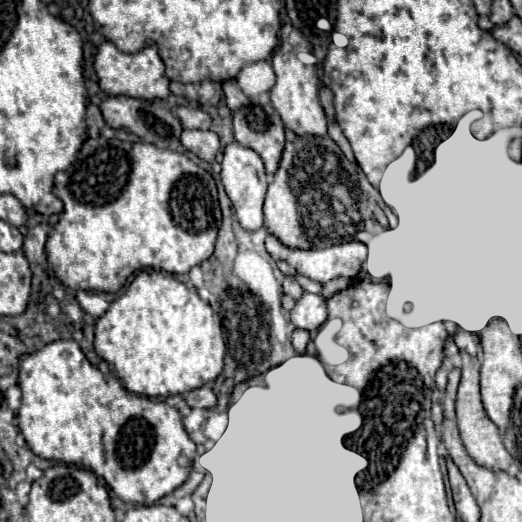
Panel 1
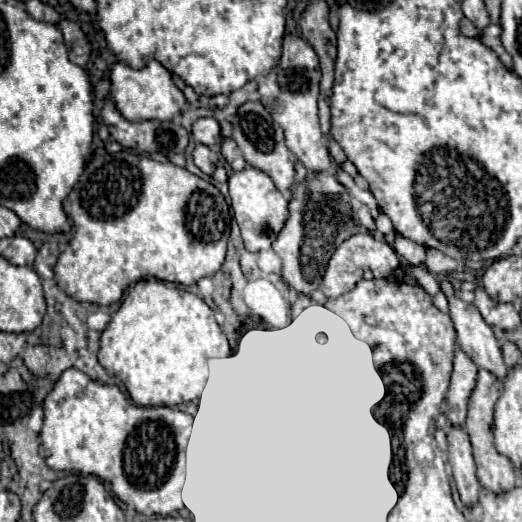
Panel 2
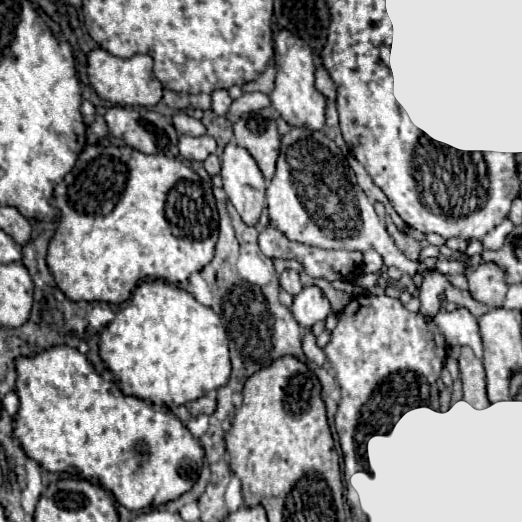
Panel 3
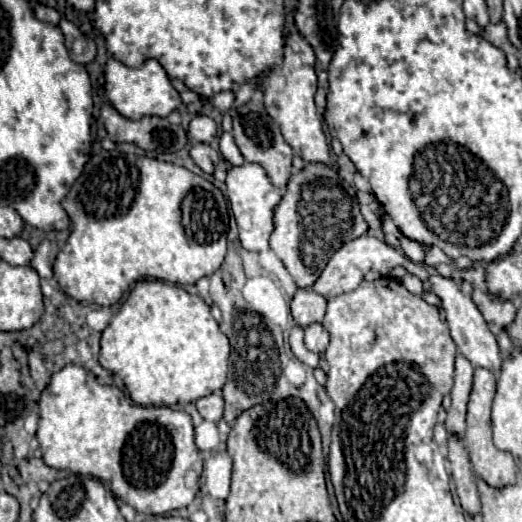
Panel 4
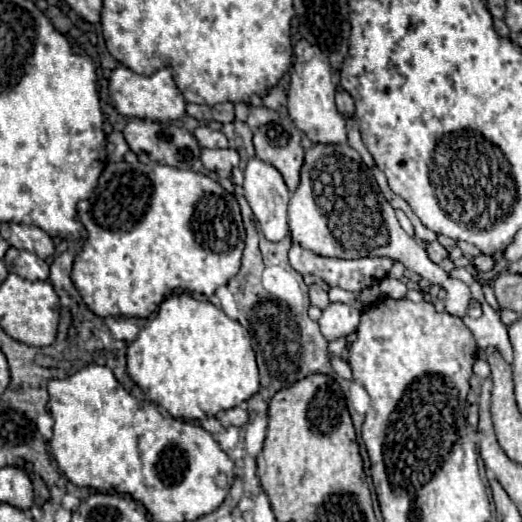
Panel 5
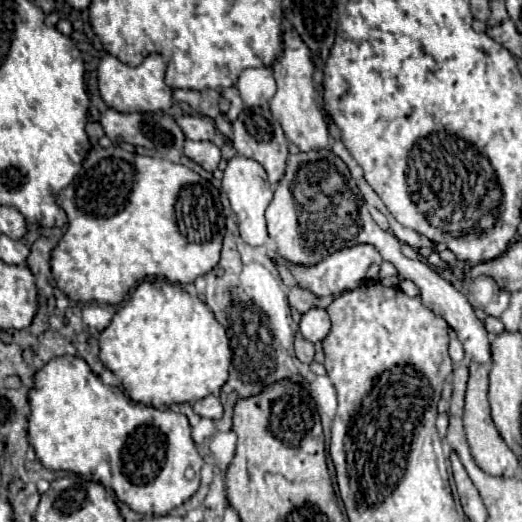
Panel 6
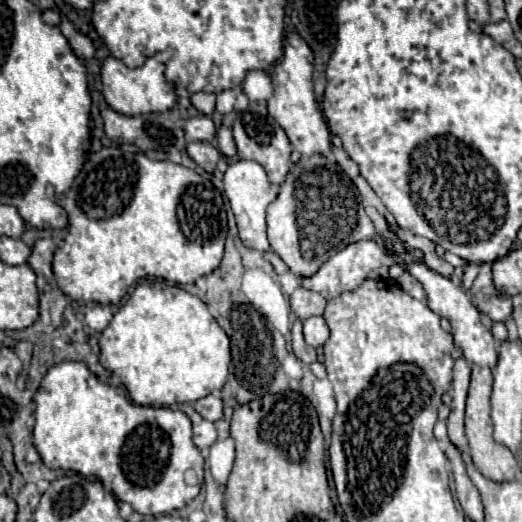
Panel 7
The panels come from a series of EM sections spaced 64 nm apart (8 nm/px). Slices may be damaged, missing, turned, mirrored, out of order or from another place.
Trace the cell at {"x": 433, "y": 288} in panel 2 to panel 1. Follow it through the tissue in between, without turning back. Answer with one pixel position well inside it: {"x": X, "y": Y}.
{"x": 324, "y": 266}

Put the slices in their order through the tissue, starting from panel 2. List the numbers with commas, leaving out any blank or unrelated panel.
2, 4, 7, 6, 1, 5, 3

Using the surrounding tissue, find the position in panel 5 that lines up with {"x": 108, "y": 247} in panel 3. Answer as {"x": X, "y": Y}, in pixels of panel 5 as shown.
{"x": 132, "y": 261}

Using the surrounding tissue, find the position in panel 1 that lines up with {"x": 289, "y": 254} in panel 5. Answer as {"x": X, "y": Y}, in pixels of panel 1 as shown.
{"x": 262, "y": 237}

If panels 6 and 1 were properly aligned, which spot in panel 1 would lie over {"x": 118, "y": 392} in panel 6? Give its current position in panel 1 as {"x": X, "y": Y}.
{"x": 112, "y": 381}

